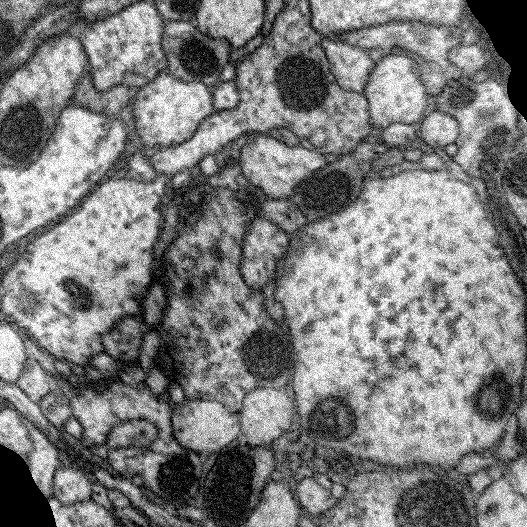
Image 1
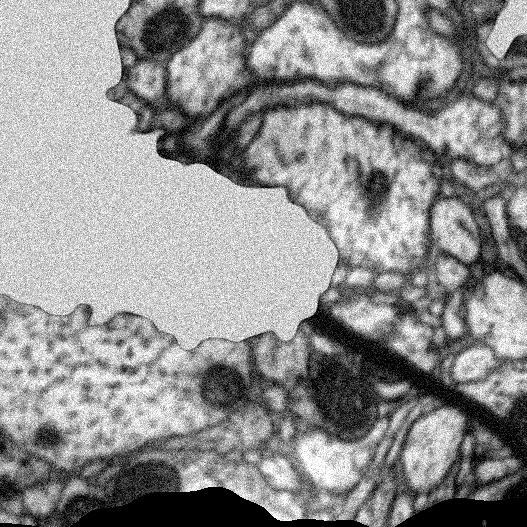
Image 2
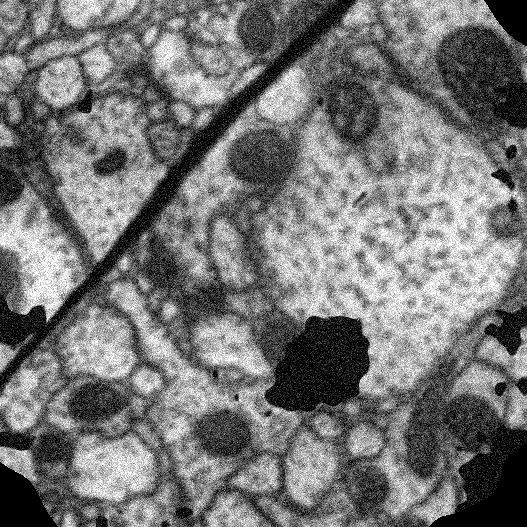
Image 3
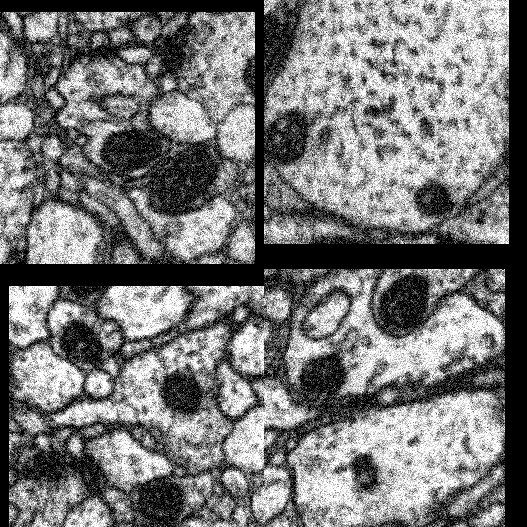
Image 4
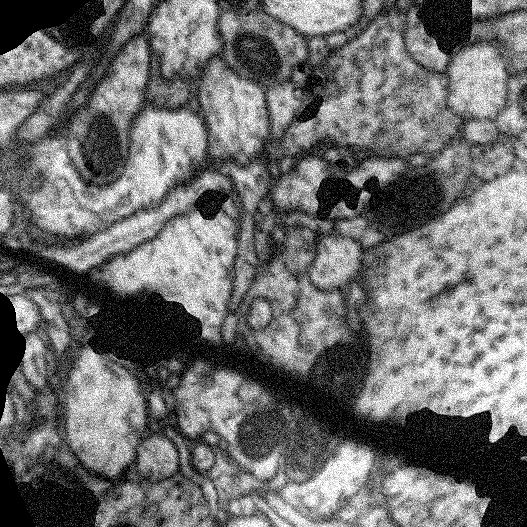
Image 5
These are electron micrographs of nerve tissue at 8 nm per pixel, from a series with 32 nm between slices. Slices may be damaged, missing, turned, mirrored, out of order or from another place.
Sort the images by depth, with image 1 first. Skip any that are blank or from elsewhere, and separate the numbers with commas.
1, 3, 4, 2, 5

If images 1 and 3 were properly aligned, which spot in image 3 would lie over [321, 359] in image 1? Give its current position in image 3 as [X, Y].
[322, 176]

